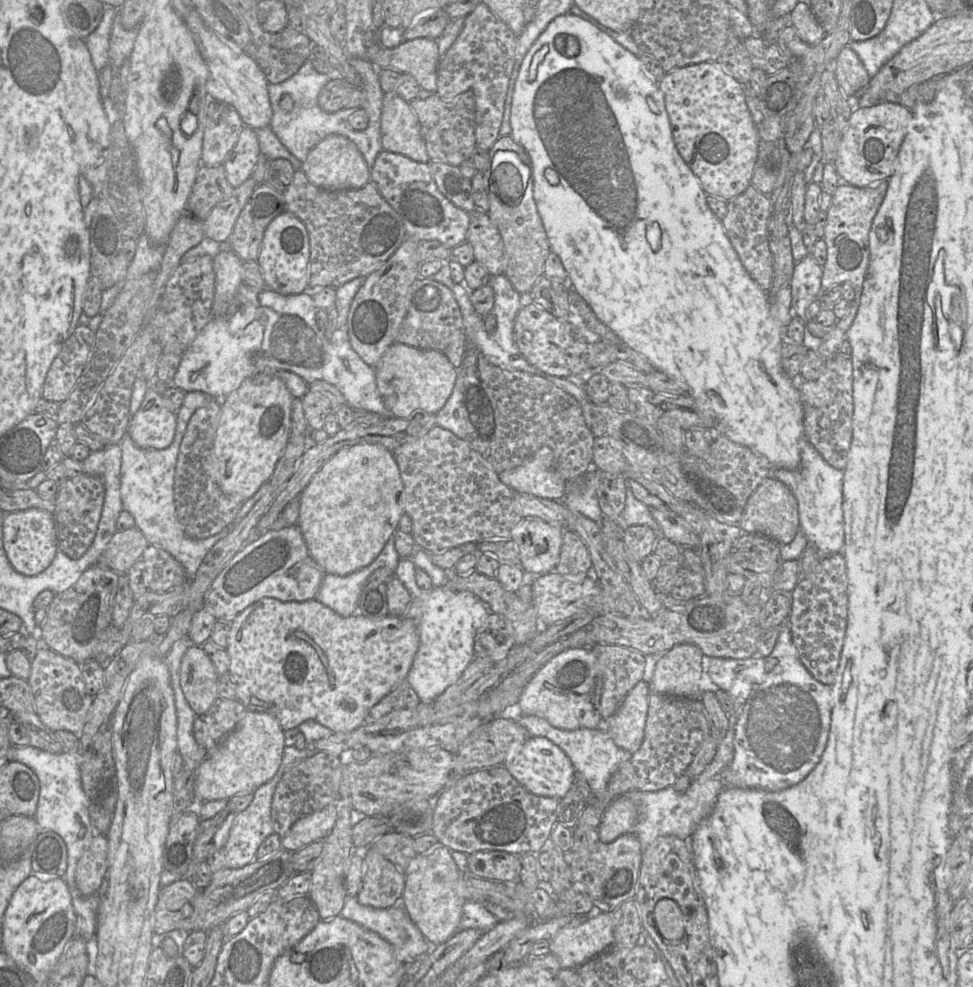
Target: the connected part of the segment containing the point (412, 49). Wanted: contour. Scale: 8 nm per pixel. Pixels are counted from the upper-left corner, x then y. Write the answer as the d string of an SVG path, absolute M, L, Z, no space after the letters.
M436 39L403 40L394 48L375 43L368 48L366 58L377 68L388 67L411 74L422 89L437 90L437 69L441 57Z

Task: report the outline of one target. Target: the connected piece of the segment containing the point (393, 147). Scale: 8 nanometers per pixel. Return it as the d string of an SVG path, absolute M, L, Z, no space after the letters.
M384 93L381 114L381 142L384 151L429 163L419 120L409 102L397 93Z

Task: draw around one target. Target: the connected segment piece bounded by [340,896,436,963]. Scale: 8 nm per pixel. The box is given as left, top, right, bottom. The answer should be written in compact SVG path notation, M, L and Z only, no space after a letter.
M356 896L347 897L340 916L367 930L375 932L383 939L387 940L398 955L397 959L402 963L412 963L416 958L429 952L432 946L436 946L431 945L431 943L426 940L401 902L391 907L381 909L360 904Z

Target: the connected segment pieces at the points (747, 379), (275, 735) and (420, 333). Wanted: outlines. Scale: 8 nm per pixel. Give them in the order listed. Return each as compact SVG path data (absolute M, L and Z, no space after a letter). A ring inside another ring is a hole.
M568 12L566 14L555 17L538 36L538 38L532 44L532 46L527 51L526 55L522 60L512 97L510 126L512 139L524 149L530 161L531 176L533 181L533 197L536 204L536 208L541 218L548 239L548 243L550 245L550 249L560 258L562 265L568 275L568 284L570 285L570 287L574 289L585 300L585 302L590 306L597 318L603 324L605 324L611 331L613 331L628 347L647 358L656 370L664 372L680 384L680 386L685 390L685 392L695 400L698 408L715 420L716 429L714 430L714 434L723 434L731 441L750 448L755 453L765 457L773 468L785 468L789 470L797 469L801 462L802 441L805 438L805 431L803 425L803 407L800 400L797 382L789 379L785 375L781 365L781 349L786 338L786 328L793 315L790 284L783 286L775 295L774 300L770 301L768 299L767 292L763 291L744 269L734 248L732 247L729 239L727 238L724 232L722 221L719 220L709 208L706 201L707 194L704 192L699 179L695 176L695 174L692 172L689 166L685 163L675 146L671 131L671 125L668 118L668 113L665 107L663 92L659 89L658 82L654 81L648 75L645 69L645 65L639 59L639 57L633 55L628 50L623 48L621 45L615 42L609 35L599 30L593 24L578 16L575 16ZM563 34L571 35L575 37L578 41L579 50L577 54L573 57L564 56L557 48L558 41L560 41L561 36Z
M246 710L244 717L217 746L206 750L206 756L195 770L195 796L199 802L231 799L239 794L255 792L258 787L271 780L280 768L285 745L285 731L271 714Z
M417 278L410 287L408 311L395 342L440 351L459 369L467 348L467 339L462 314L451 290L434 280Z

